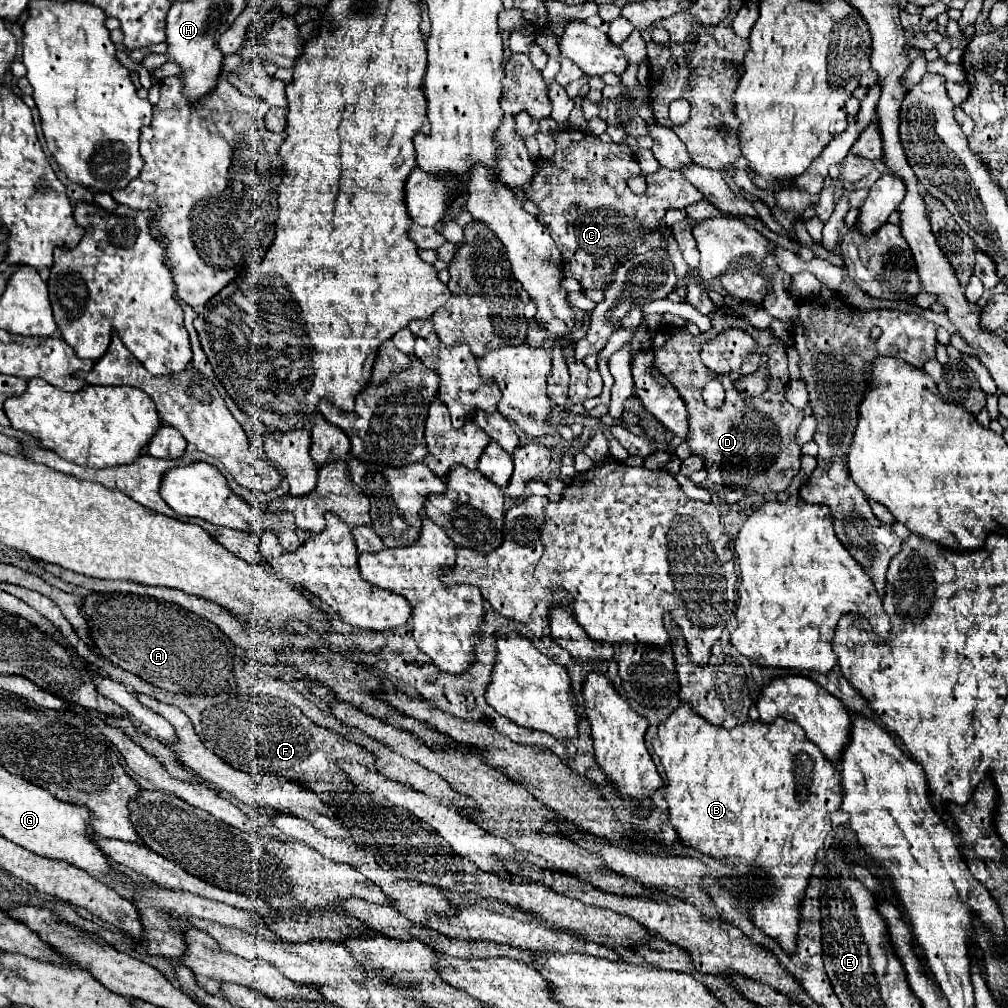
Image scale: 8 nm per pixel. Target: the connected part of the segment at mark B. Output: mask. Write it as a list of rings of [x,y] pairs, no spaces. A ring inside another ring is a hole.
[[[682,702],[664,722],[660,722],[652,746],[666,772],[664,798],[678,838],[700,852],[730,858],[732,862],[740,860],[742,868],[734,870],[734,874],[742,874],[744,866],[756,860],[770,878],[770,898],[764,904],[756,904],[752,918],[756,926],[778,940],[784,950],[794,952],[800,922],[798,904],[804,896],[804,888],[808,886],[816,854],[824,848],[824,842],[832,832],[830,814],[838,810],[842,802],[840,776],[834,762],[824,758],[820,748],[806,738],[804,730],[796,722],[778,718],[772,724],[764,724],[756,720],[726,730],[700,718],[688,702]]]

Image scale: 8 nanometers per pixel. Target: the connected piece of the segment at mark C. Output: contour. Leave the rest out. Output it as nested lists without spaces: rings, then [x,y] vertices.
[[[572,128],[554,132],[552,136],[556,142],[554,156],[534,160],[534,176],[532,182],[524,186],[524,192],[534,204],[540,206],[538,218],[550,230],[556,246],[560,246],[564,276],[576,278],[582,284],[582,288],[602,290],[612,280],[612,272],[624,254],[634,254],[634,252],[640,254],[654,248],[664,248],[664,242],[660,240],[658,234],[658,226],[662,224],[664,212],[668,208],[686,208],[704,198],[680,172],[664,170],[664,168],[646,176],[648,188],[644,194],[634,194],[626,186],[626,182],[632,176],[640,174],[640,166],[634,158],[634,152],[628,146],[614,142],[608,144],[602,142],[598,136]]]

